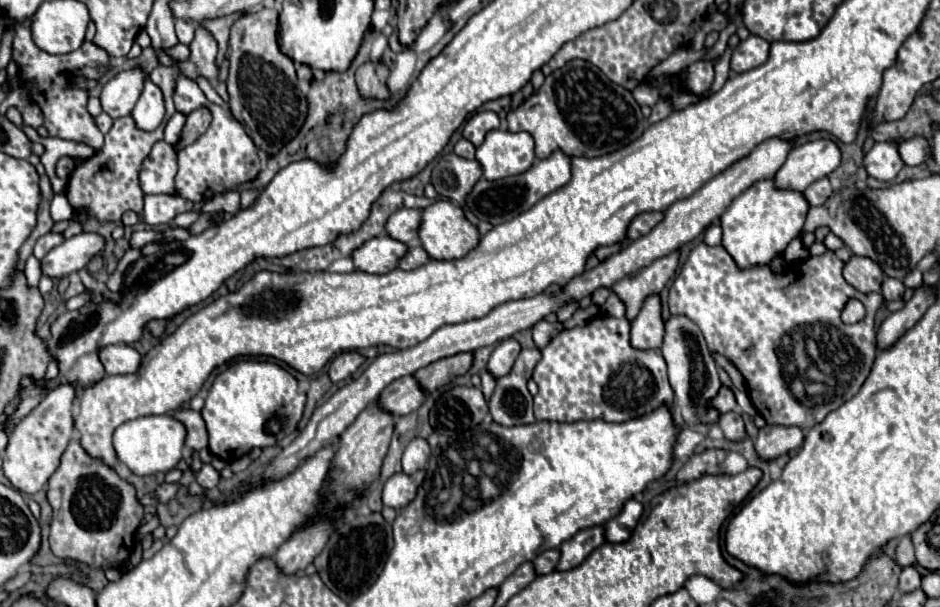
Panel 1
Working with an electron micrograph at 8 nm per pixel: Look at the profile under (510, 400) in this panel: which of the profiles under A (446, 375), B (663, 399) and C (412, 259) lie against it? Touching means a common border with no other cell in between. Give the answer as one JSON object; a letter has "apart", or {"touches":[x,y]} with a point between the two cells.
{"A":"apart","B":{"touches":[536,363]},"C":"apart"}

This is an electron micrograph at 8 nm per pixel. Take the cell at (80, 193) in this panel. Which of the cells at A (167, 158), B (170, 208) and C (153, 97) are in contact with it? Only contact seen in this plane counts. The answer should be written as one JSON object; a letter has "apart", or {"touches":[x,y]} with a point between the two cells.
{"A":{"touches":[142,165]},"B":{"touches":[142,206]},"C":{"touches":[143,129]}}

